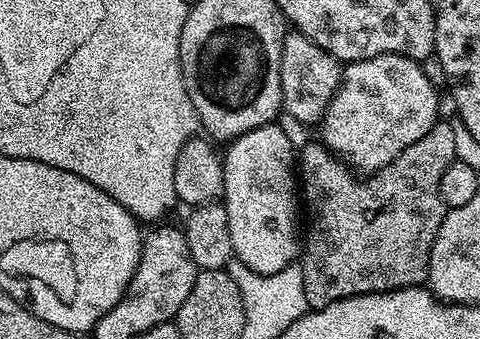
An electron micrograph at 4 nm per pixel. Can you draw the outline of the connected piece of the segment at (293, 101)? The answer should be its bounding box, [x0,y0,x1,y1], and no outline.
[280,31,341,125]

